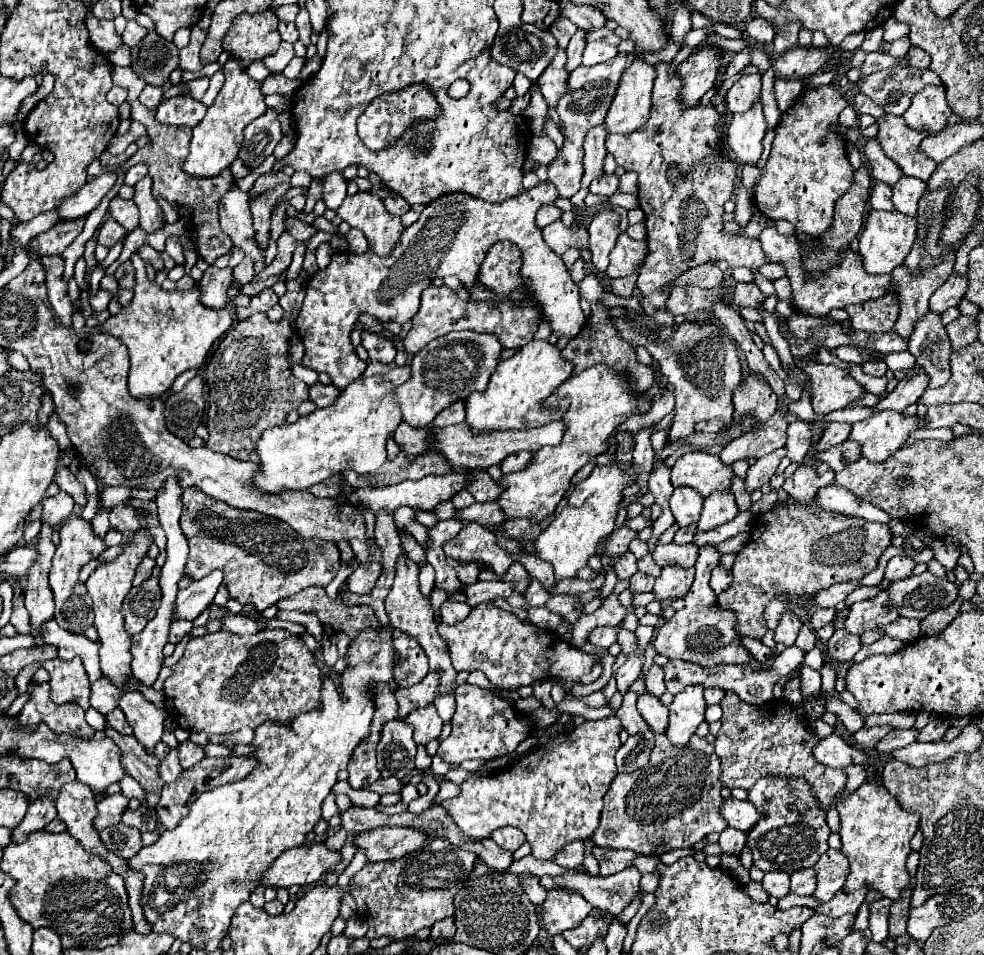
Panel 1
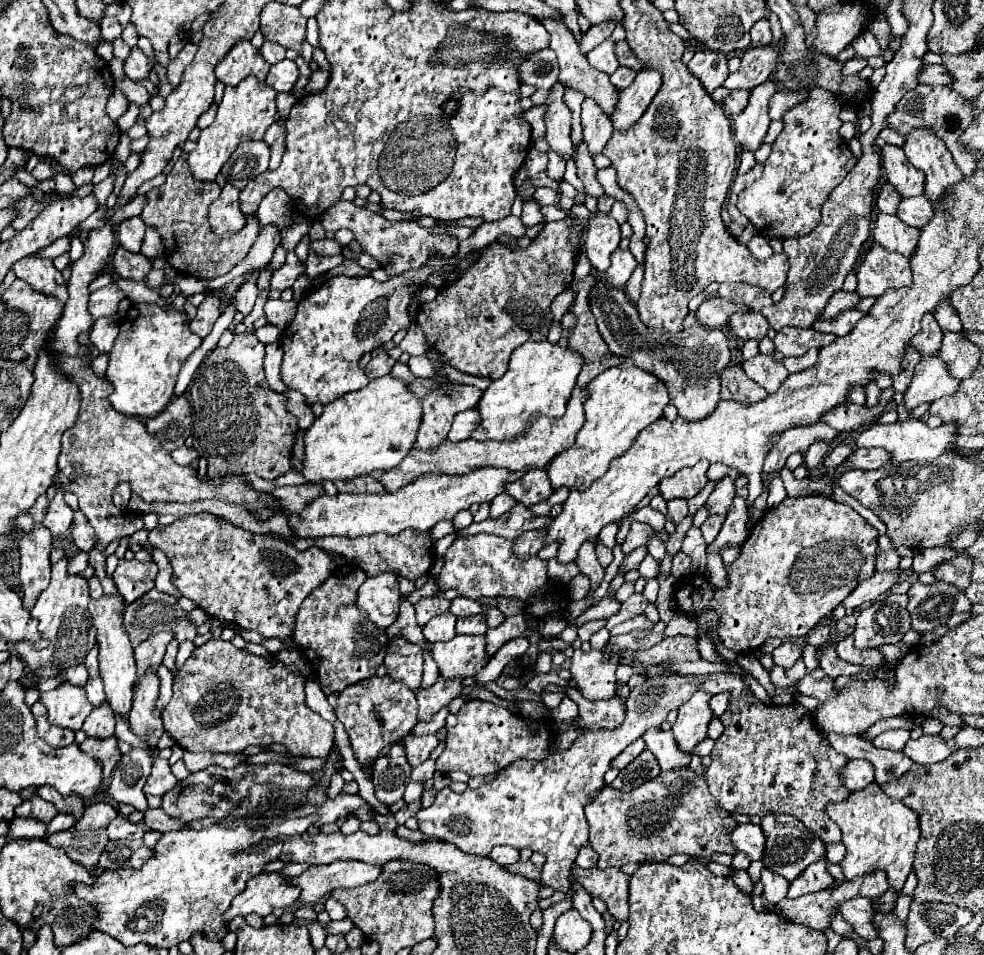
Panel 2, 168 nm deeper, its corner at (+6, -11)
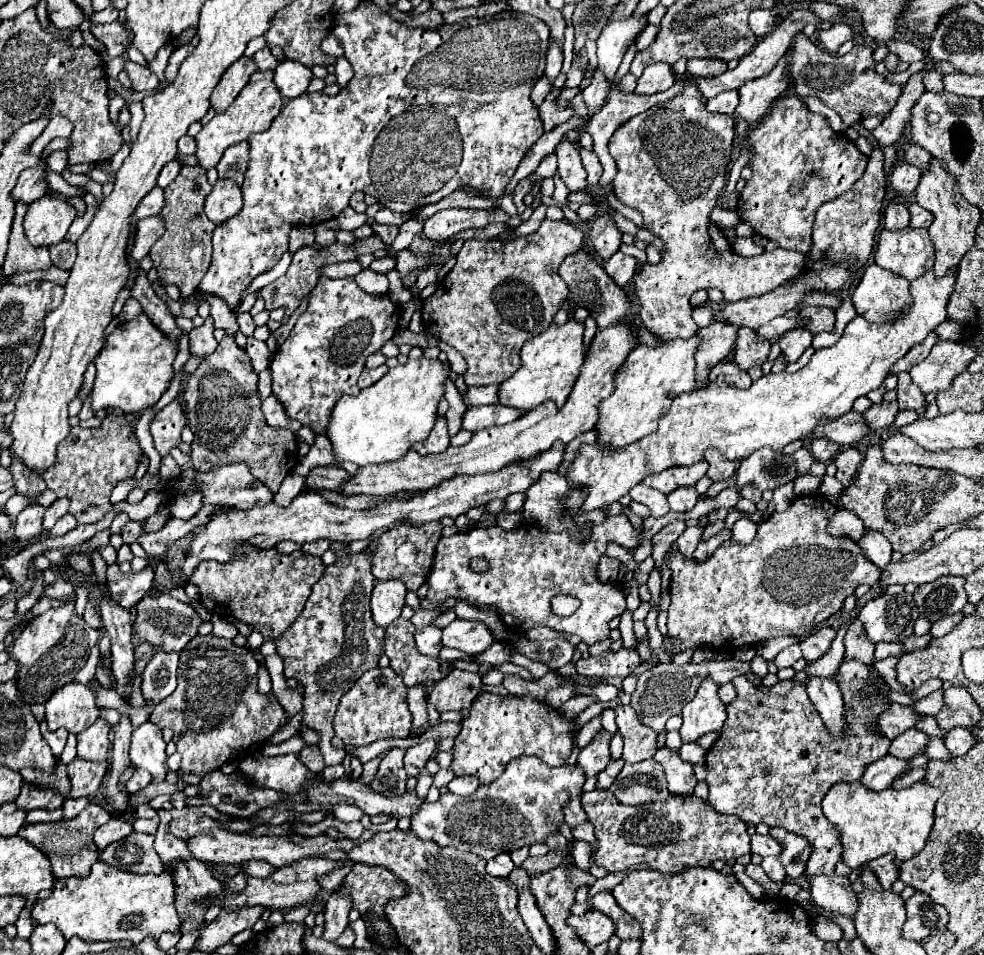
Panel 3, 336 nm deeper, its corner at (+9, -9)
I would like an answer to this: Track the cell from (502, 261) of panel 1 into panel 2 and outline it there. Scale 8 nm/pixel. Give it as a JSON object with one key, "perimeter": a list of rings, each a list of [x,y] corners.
{"perimeter":[[[565,218],[557,222],[545,222],[543,230],[527,248],[511,250],[497,242],[491,242],[489,246],[481,248],[477,256],[479,260],[475,260],[463,276],[459,276],[453,282],[447,282],[433,302],[419,306],[417,324],[425,332],[429,346],[435,348],[439,354],[447,356],[449,364],[465,374],[485,376],[489,380],[501,378],[507,372],[509,356],[515,348],[519,348],[527,340],[547,338],[549,326],[553,322],[551,302],[557,294],[569,288],[573,280],[573,268],[581,252],[569,242],[571,228],[579,228],[583,232],[583,224],[579,220]]]}

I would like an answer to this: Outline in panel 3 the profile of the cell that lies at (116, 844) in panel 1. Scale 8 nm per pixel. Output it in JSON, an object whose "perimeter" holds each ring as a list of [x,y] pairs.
{"perimeter":[[[132,832],[130,836],[122,838],[120,842],[108,844],[100,852],[100,860],[126,872],[136,872],[136,874],[160,874],[164,870],[164,864],[156,850],[152,848],[154,838],[148,834]]]}

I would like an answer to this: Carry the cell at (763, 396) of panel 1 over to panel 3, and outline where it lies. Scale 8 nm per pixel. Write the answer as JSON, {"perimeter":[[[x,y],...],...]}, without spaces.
{"perimeter":[[[718,362],[718,364],[710,370],[710,382],[716,382],[716,378],[718,378],[720,374],[724,376],[726,384],[736,386],[736,388],[742,388],[742,390],[752,384],[748,372],[740,370],[740,368],[736,366],[736,362]]]}

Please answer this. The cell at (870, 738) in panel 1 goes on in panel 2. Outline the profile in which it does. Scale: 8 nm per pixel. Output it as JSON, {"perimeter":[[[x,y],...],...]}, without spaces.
{"perimeter":[[[887,730],[883,734],[879,734],[873,744],[877,748],[887,748],[887,750],[895,750],[895,752],[901,752],[905,748],[909,740],[909,730]]]}

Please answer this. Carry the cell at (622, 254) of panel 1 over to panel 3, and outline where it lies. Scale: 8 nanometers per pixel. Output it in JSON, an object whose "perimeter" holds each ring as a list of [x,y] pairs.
{"perimeter":[[[620,250],[604,264],[604,270],[608,272],[608,276],[618,284],[618,286],[626,286],[634,272],[636,272],[636,258],[622,254]]]}

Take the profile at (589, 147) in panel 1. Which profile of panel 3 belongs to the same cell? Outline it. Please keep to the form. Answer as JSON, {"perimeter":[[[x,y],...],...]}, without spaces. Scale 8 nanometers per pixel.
{"perimeter":[[[596,70],[590,86],[584,88],[584,92],[582,92],[586,108],[590,114],[600,110],[600,106],[604,104],[604,98],[606,98],[606,90],[608,90],[608,80],[604,78],[604,74],[600,70]]]}

